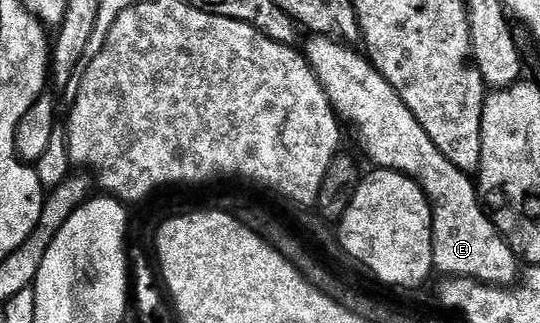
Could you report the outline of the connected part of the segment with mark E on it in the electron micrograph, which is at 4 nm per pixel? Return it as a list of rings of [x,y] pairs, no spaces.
[[[310,37],[307,40],[306,62],[314,70],[335,112],[358,130],[373,166],[408,175],[422,187],[434,218],[435,268],[442,270],[446,277],[473,279],[475,283],[497,289],[509,288],[518,275],[520,260],[490,220],[478,198],[475,180],[456,169],[448,157],[432,145],[408,105],[404,105],[396,89],[370,64],[369,58],[358,56],[354,49],[333,39]]]

